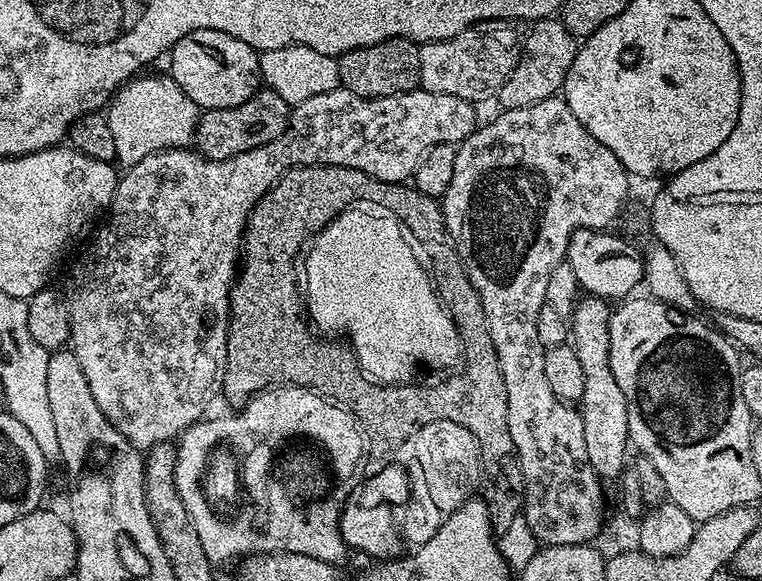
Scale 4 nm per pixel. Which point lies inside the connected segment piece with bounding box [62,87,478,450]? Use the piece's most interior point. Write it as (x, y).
(148, 301)

